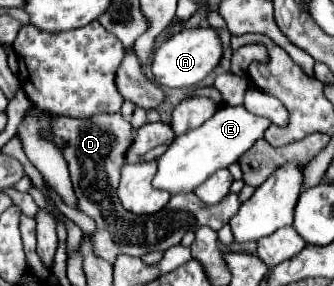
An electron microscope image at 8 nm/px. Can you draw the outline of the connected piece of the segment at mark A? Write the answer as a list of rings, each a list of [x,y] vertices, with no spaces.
[[[195,27],[195,29],[183,29],[169,37],[153,57],[153,75],[157,83],[165,87],[195,87],[199,81],[203,81],[221,61],[223,49],[221,39],[213,27]]]

